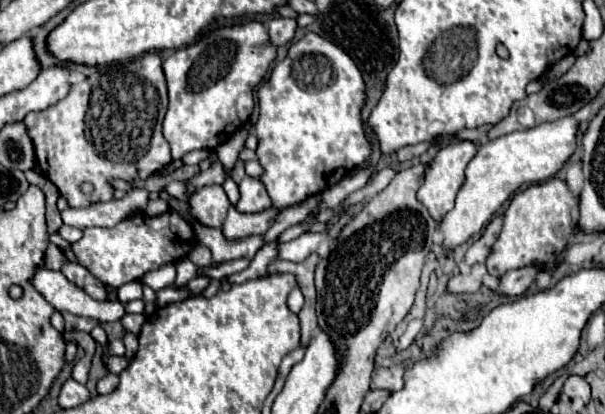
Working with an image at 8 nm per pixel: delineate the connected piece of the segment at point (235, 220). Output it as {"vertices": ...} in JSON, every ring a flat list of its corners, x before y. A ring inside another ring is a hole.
{"vertices":[[235,207,229,209,225,225,223,225,223,235,227,239,243,239,249,235,263,235,275,221,281,209,269,207,261,213,239,213]]}

